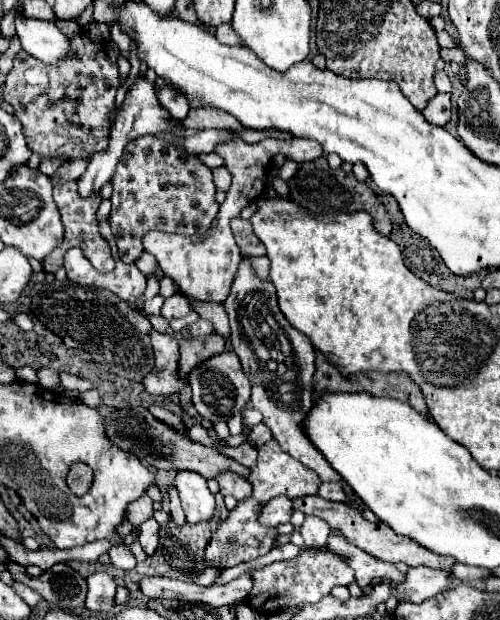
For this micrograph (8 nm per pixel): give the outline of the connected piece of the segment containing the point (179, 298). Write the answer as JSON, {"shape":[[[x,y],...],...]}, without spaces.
{"shape":[[[174,294],[174,296],[170,296],[170,298],[164,302],[164,306],[162,306],[162,316],[170,322],[170,320],[176,320],[176,318],[188,316],[190,310],[192,310],[192,308],[190,308],[190,302],[186,300],[186,296]]]}

